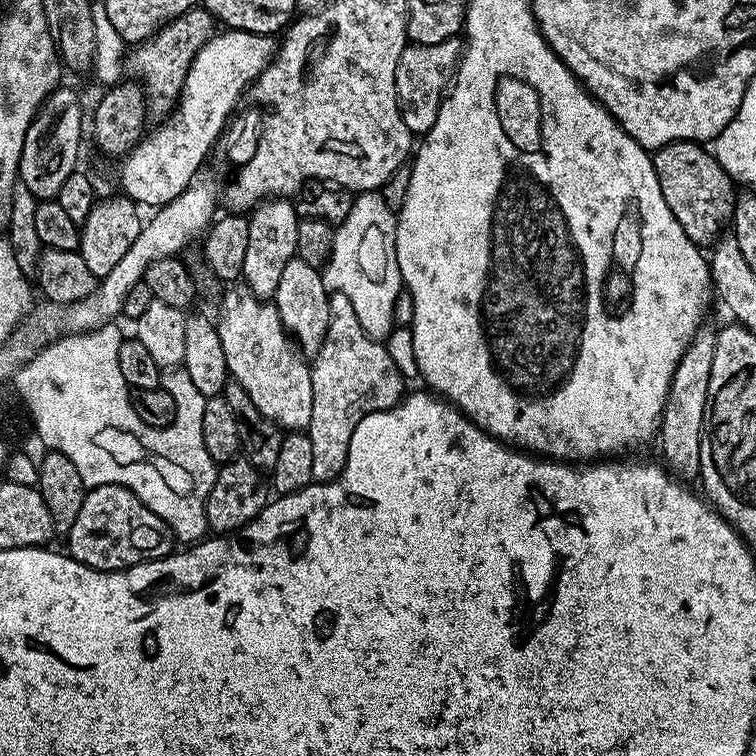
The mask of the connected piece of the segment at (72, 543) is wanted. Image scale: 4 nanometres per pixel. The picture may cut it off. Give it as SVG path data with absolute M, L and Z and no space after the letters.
M103 484L85 491L82 510L78 510L78 518L74 518L74 526L70 526L66 540L67 555L103 572L157 560L169 555L174 548L172 529L166 521L120 484Z

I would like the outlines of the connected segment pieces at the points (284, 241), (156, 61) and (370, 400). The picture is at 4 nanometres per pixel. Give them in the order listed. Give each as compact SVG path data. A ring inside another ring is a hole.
M288 198L262 200L251 209L248 225L250 242L246 242L243 283L258 297L275 297L278 282L282 278L282 270L286 270L286 262L297 259L296 243L300 220L296 214L296 205Z
M197 6L159 28L144 43L135 45L133 52L136 53L127 57L126 72L133 81L142 85L142 93L147 100L147 115L152 120L164 122L172 115L195 55L217 32L216 17L211 16L204 7Z
M346 294L329 295L330 322L322 346L311 361L314 386L314 410L310 410L310 426L307 428L310 446L314 449L313 481L334 480L344 469L348 457L348 443L354 434L354 426L371 412L381 412L399 404L405 395L404 380L396 360L384 349L379 340L372 340L362 330L354 305Z

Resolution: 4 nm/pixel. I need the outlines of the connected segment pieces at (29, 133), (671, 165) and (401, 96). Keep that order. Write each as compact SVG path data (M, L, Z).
M57 87L40 107L34 122L26 130L26 142L22 146L19 183L24 184L37 201L54 200L58 190L62 190L62 182L66 182L66 178L77 171L80 139L86 136L86 112L84 116L79 98L64 87Z
M676 140L651 153L658 186L662 186L662 198L666 198L666 206L670 206L684 233L697 246L711 245L725 231L723 228L733 223L738 195L737 185L728 172L722 170L715 155L704 148L707 147L694 140Z
M456 38L437 44L409 43L402 50L396 63L396 99L400 102L402 122L406 122L412 133L423 134L430 130L430 126L434 126L440 101L446 95L461 55L462 44Z

